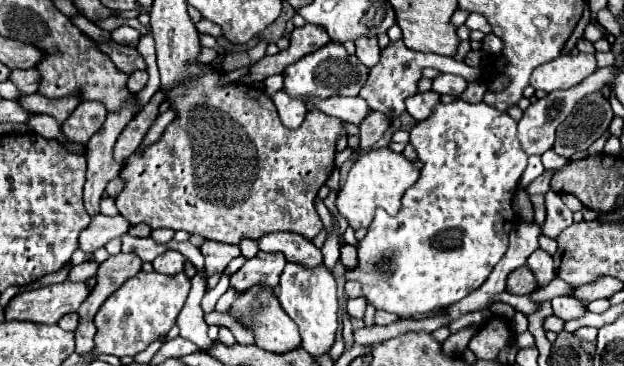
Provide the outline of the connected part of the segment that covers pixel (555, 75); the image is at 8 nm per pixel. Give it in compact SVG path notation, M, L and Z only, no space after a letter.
M562 54L552 62L538 66L530 76L530 86L544 92L566 90L580 84L594 70L596 70L594 54L576 54L576 56Z

